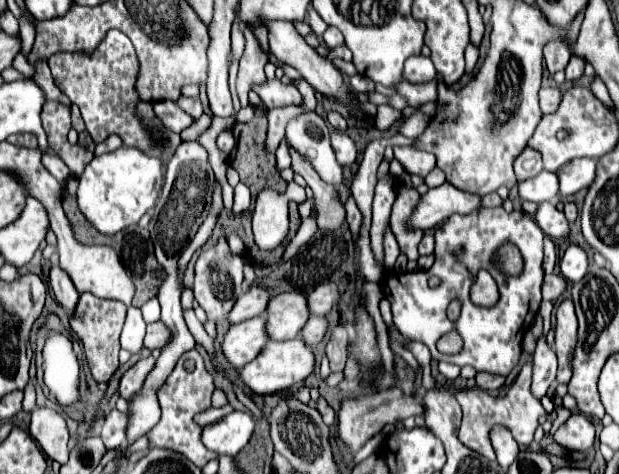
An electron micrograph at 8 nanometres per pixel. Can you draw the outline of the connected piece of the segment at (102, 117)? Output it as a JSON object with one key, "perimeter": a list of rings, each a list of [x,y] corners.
{"perimeter":[[[111,30],[109,36],[101,42],[99,50],[91,56],[71,54],[71,52],[57,52],[49,58],[49,66],[55,78],[55,84],[61,88],[63,94],[69,96],[73,104],[79,106],[81,116],[85,120],[85,128],[91,134],[93,142],[103,142],[107,136],[117,134],[125,146],[141,148],[147,154],[155,152],[155,142],[151,138],[151,132],[141,124],[141,120],[135,114],[135,104],[139,102],[139,96],[133,88],[139,64],[135,56],[135,48],[131,40],[119,32]]]}

